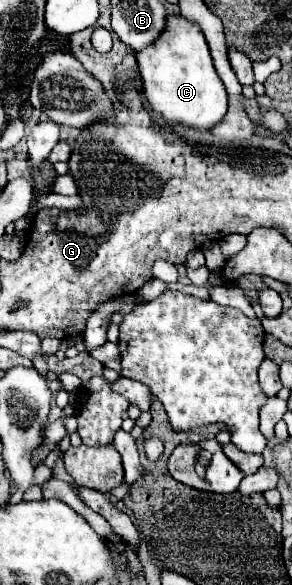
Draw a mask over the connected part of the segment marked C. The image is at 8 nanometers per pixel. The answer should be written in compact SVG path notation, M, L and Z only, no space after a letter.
M168 17L168 31L160 41L136 55L144 95L156 115L170 125L186 125L206 133L218 125L228 111L228 93L220 81L206 39L198 25L184 17Z

